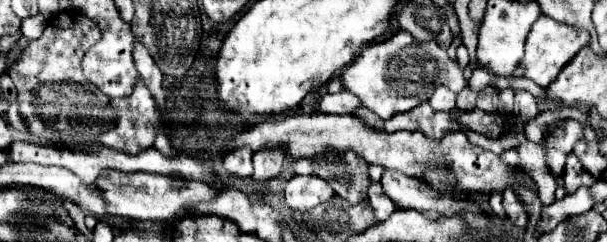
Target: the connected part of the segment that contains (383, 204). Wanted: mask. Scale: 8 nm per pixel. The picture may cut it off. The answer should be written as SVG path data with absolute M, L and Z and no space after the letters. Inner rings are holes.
M371 183L371 187L369 187L369 203L371 203L373 211L375 211L377 221L385 221L391 213L401 209L399 205L393 205L393 201L383 193L379 183Z

